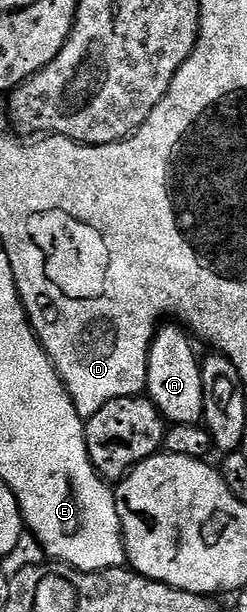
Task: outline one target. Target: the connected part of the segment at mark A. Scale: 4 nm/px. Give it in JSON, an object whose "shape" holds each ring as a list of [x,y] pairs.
{"shape":[[[178,323],[163,324],[150,344],[146,393],[170,425],[197,425],[204,415],[202,363],[199,354],[194,354],[193,344],[191,334]]]}

